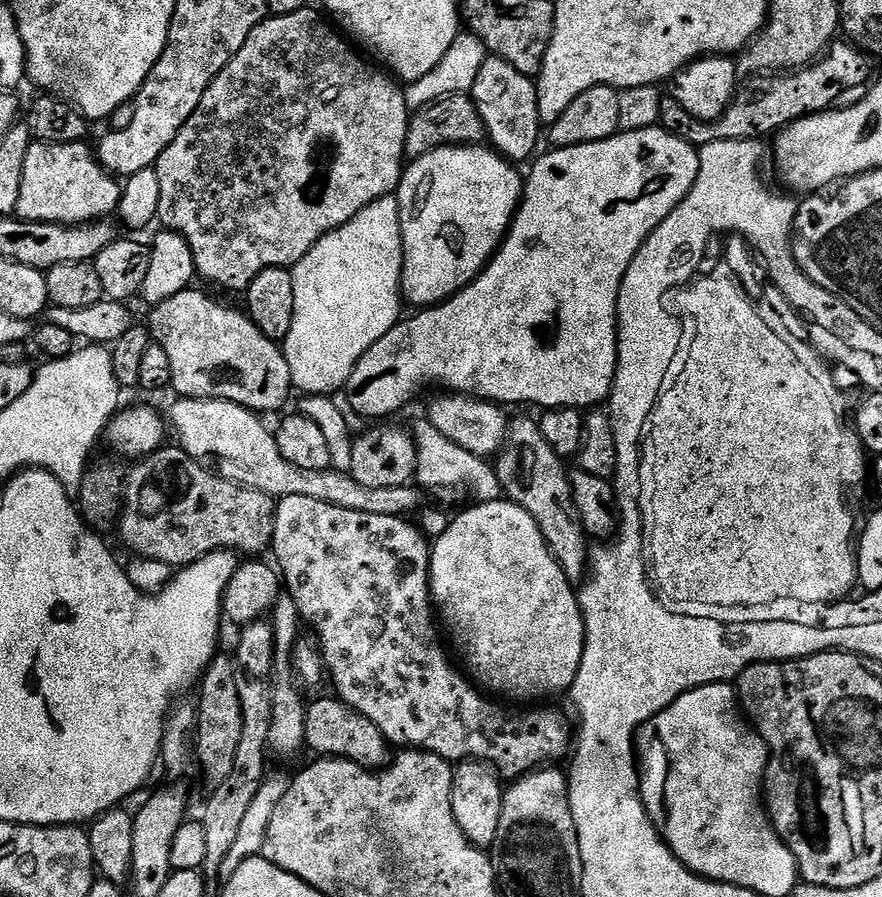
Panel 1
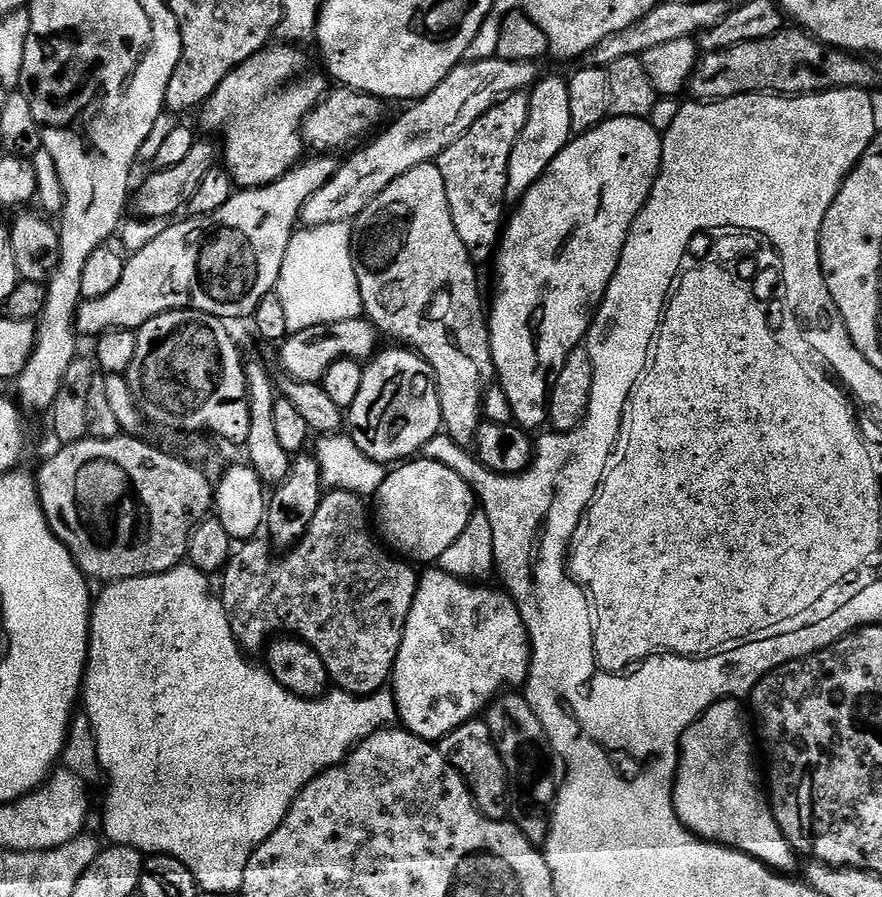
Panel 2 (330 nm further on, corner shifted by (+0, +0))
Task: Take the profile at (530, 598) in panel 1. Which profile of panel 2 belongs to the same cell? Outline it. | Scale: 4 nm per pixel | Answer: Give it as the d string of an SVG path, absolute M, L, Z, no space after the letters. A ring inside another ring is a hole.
M436 566L431 570L433 572L428 572L419 577L416 593L414 594L414 602L410 606L410 614L408 615L408 621L406 622L406 626L404 627L404 637L402 638L402 642L400 643L400 649L398 650L398 658L396 659L396 667L392 669L392 678L390 681L390 691L393 696L396 697L396 715L398 717L399 723L403 725L407 731L414 733L418 738L422 738L423 740L430 740L433 742L439 742L444 739L444 737L450 735L455 728L458 726L462 726L468 720L475 720L477 717L481 715L487 709L488 705L492 703L493 700L496 699L497 696L501 695L505 690L516 690L521 687L527 681L528 671L530 670L530 662L532 661L532 643L530 642L530 638L528 637L528 631L526 630L526 622L522 622L522 614L518 614L518 606L513 602L512 597L508 595L507 591L501 590L499 587L496 588L479 588L478 585L472 584L476 582L469 582L467 579L452 576L449 572L444 571L443 568Z

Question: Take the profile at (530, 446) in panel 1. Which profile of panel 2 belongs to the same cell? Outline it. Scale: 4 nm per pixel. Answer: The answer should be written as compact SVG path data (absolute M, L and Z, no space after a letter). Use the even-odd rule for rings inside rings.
M439 163L414 166L414 170L390 182L390 186L386 186L382 194L378 194L378 198L371 200L366 210L362 210L354 224L358 229L354 240L354 259L358 290L364 303L363 315L383 335L385 332L393 336L396 339L393 341L415 350L428 361L432 377L436 380L443 431L454 438L454 442L471 445L482 423L484 391L493 387L497 374L492 361L492 335L488 332L486 304L480 301L477 265L462 238L458 238L458 230L454 230L454 218L446 198L446 182L442 182Z

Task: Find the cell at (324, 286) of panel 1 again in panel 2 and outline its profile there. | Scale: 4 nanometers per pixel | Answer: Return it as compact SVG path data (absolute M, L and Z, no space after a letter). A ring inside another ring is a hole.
M327 224L317 228L301 227L293 235L284 255L274 295L282 302L282 314L286 314L286 326L289 333L304 330L310 326L357 319L364 311L364 303L362 294L358 290L358 278L356 277L353 229L348 224Z

